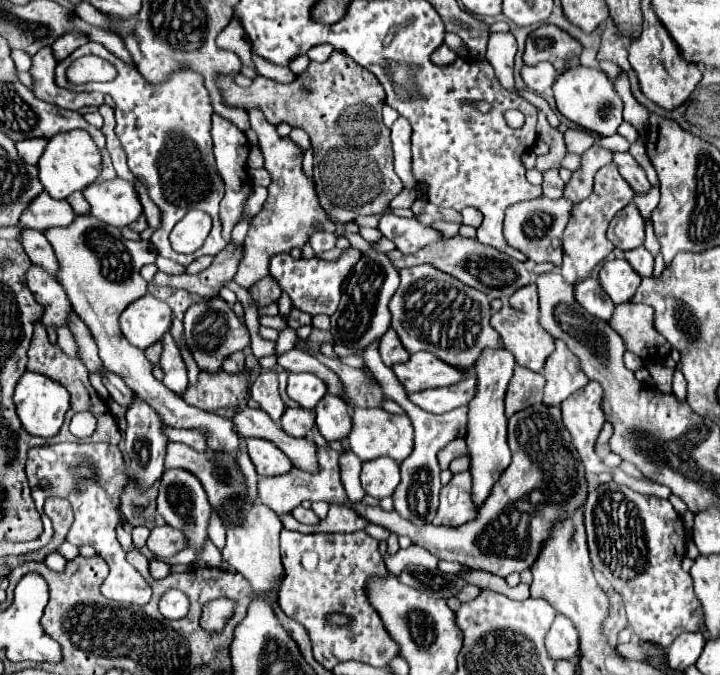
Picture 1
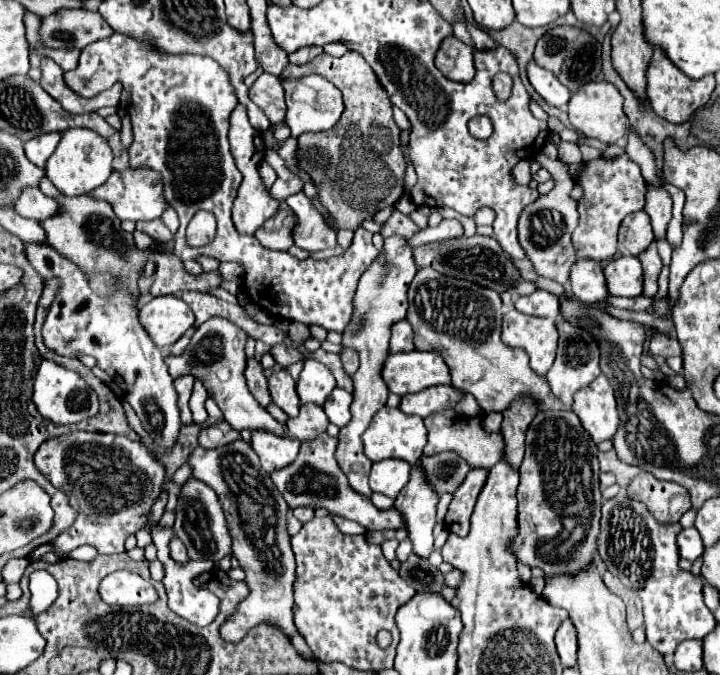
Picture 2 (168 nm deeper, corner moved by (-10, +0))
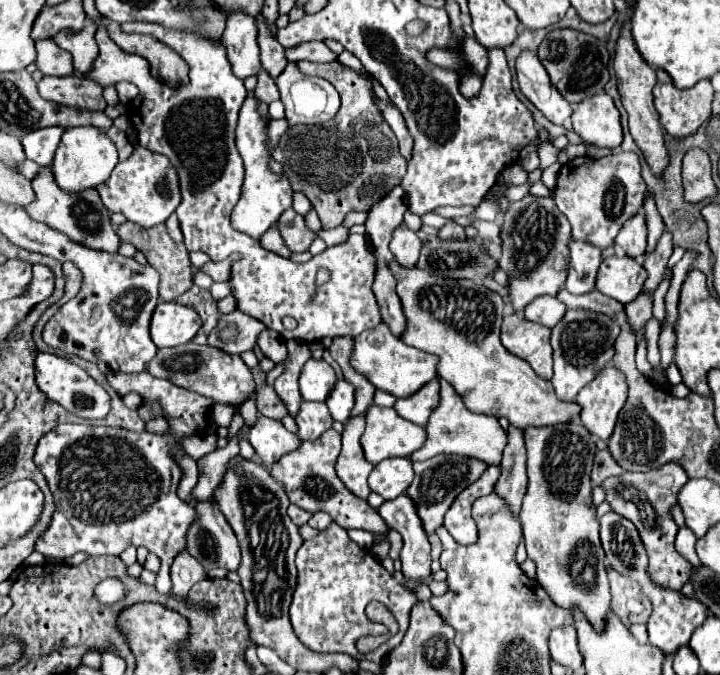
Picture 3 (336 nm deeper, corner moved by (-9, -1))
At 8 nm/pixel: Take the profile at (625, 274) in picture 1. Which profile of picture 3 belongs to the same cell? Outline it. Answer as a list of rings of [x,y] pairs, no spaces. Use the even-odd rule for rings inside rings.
[[[612,256],[602,260],[596,276],[596,290],[604,296],[618,300],[620,304],[630,304],[642,290],[646,280],[646,270],[640,262],[628,256]]]

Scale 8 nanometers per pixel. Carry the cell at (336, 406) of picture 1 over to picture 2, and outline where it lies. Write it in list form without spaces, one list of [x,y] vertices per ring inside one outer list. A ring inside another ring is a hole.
[[[335,387],[333,393],[329,395],[329,399],[325,401],[323,409],[329,417],[329,421],[337,427],[345,427],[349,421],[351,421],[351,411],[349,411],[349,405],[353,401],[353,395]]]

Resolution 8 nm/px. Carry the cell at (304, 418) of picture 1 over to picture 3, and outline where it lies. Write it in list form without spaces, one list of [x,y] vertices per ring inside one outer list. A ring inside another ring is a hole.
[[[304,402],[298,416],[298,438],[300,440],[316,440],[320,438],[328,428],[332,428],[332,416],[324,402]]]

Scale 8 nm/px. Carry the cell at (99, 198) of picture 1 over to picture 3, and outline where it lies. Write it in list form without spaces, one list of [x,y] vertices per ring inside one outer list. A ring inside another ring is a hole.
[[[136,146],[128,160],[118,162],[116,168],[112,170],[110,178],[104,184],[98,184],[96,190],[98,190],[104,206],[110,212],[120,212],[126,216],[126,220],[130,220],[142,228],[152,228],[156,224],[166,222],[166,218],[182,202],[176,168],[170,164],[170,160],[166,156],[154,154],[142,146]]]

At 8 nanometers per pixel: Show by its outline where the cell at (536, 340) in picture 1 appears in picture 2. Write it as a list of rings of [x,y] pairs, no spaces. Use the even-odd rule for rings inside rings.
[[[537,289],[531,295],[519,297],[515,307],[519,309],[509,309],[503,315],[503,343],[511,345],[511,347],[521,347],[527,351],[529,359],[531,359],[531,367],[545,377],[547,371],[551,369],[553,361],[555,361],[555,351],[557,351],[557,333],[556,320],[559,316],[559,297],[545,291],[545,289]],[[525,313],[525,315],[523,315]],[[532,316],[532,317],[529,317]]]

